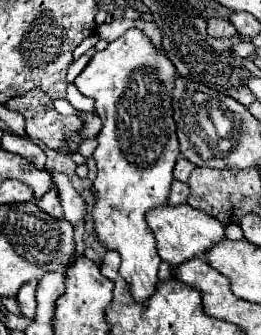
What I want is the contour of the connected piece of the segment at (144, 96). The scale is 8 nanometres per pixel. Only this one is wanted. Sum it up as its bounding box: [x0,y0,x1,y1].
[74,28,180,302]

